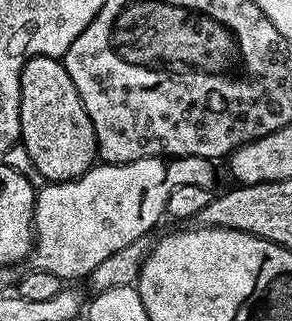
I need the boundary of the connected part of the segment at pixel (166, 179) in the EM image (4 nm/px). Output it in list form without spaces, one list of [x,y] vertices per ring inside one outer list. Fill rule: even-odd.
[[[201,156],[180,158],[142,158],[132,162],[96,164],[85,171],[80,178],[68,182],[47,182],[38,187],[35,196],[35,245],[30,261],[36,270],[48,270],[53,276],[64,280],[86,279],[97,264],[102,264],[113,252],[133,244],[133,240],[146,238],[151,229],[164,217],[173,188],[181,184],[197,184],[201,188],[214,187],[216,163]]]

